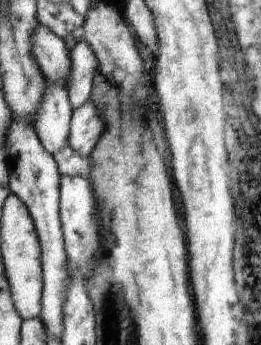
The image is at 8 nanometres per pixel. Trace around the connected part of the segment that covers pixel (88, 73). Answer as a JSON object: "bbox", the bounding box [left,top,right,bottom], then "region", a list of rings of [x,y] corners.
{"bbox":[66,29,99,110],"region":[[[76,29],[72,34],[77,43],[70,51],[71,67],[66,85],[69,89],[70,105],[76,110],[93,95],[94,79],[99,71],[97,55],[82,36],[84,29]]]}

